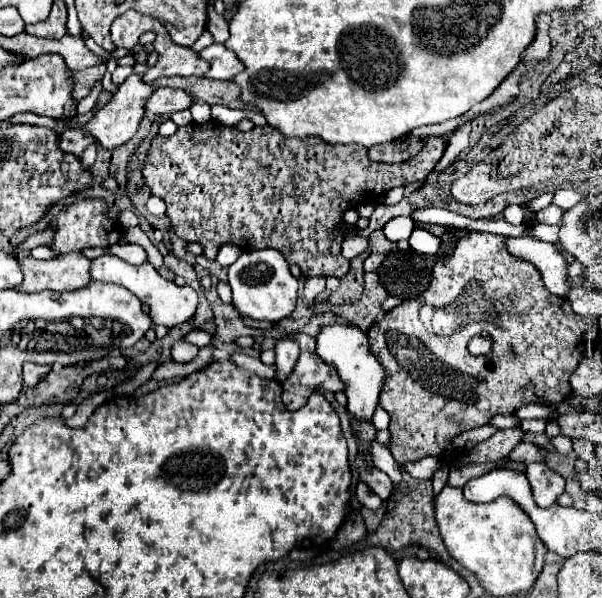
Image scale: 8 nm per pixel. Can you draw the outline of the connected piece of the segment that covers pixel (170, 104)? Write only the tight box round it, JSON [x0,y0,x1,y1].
[145,88,195,120]

